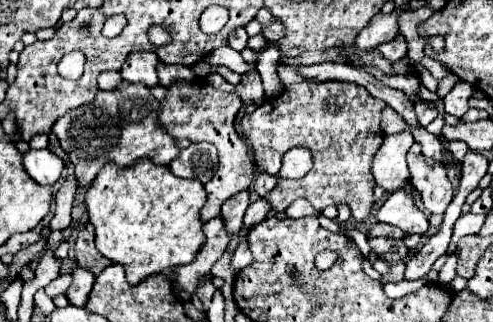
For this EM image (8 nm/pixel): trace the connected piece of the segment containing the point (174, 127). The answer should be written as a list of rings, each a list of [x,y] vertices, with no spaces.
[[[205,78],[173,82],[167,88],[165,98],[159,102],[159,124],[167,134],[175,138],[187,138],[191,142],[211,142],[219,150],[219,170],[205,184],[207,204],[201,210],[203,222],[215,218],[221,212],[225,200],[249,188],[255,180],[255,162],[249,154],[249,144],[235,130],[235,116],[241,106],[243,100],[235,92],[229,94],[215,90]]]

